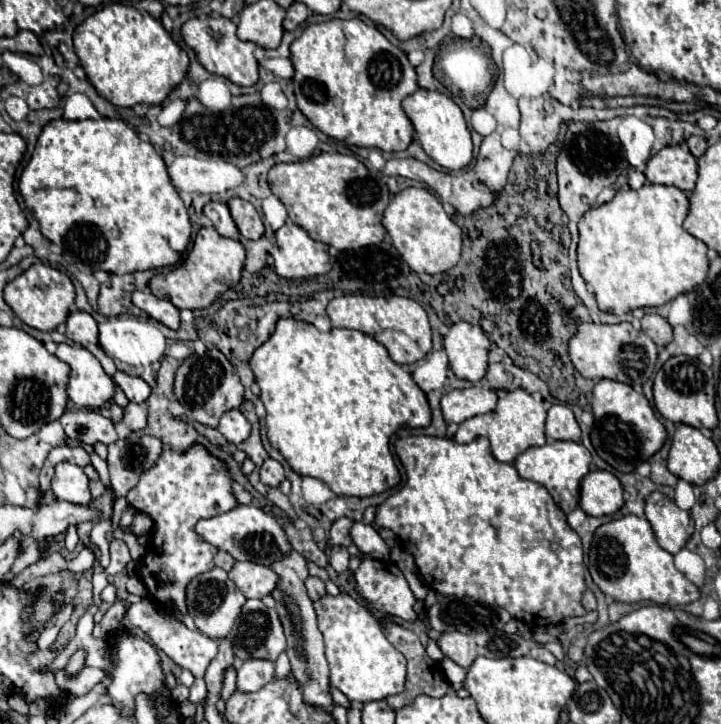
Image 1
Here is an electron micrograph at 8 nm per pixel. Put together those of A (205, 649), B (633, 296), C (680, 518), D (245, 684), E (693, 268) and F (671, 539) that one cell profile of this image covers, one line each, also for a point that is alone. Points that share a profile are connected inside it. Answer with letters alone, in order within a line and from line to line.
A
B E
C F
D

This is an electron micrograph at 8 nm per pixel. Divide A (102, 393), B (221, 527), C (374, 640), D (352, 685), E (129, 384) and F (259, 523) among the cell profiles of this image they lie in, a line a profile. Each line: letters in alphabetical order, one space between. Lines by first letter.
A
B F
C D
E

